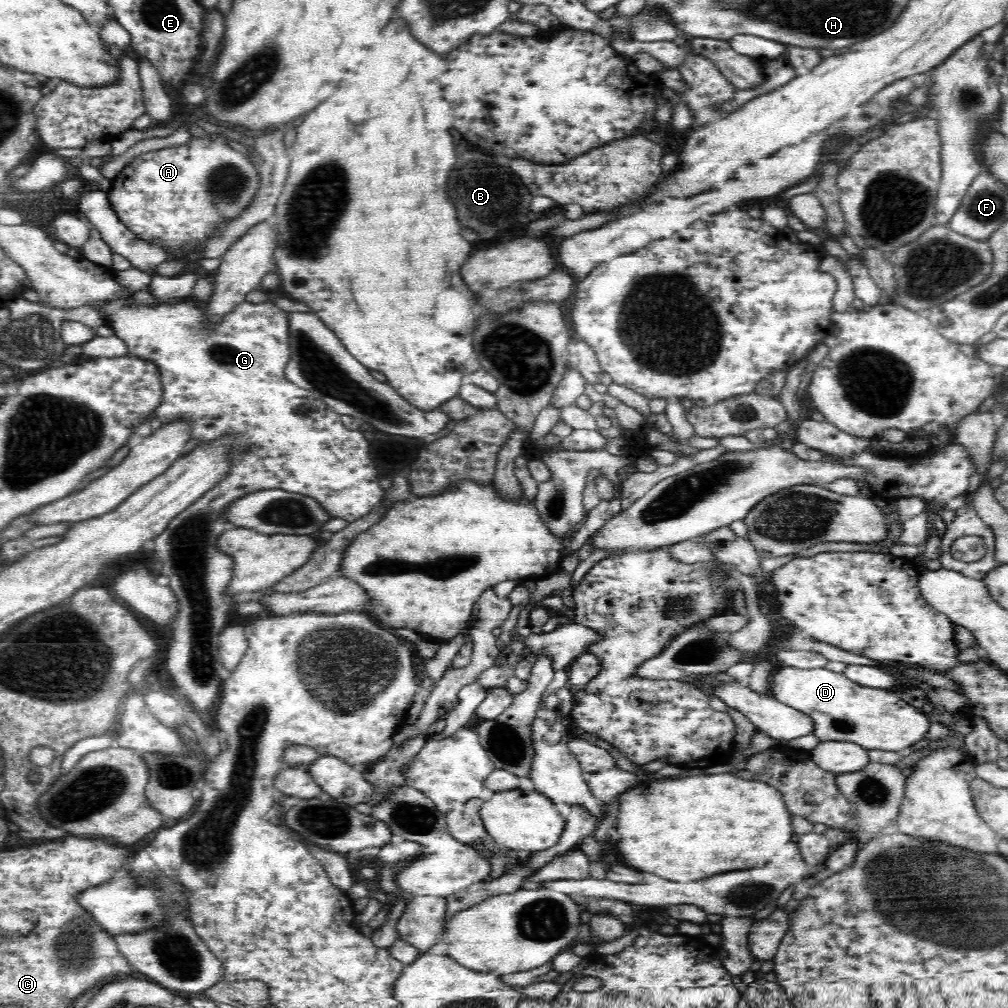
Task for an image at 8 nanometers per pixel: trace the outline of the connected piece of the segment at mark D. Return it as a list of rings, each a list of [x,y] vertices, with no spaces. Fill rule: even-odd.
[[[788,667],[778,670],[771,678],[771,692],[776,700],[791,706],[808,715],[814,720],[812,735],[821,742],[840,741],[856,742],[866,750],[902,750],[906,746],[912,746],[914,742],[922,740],[926,730],[930,728],[930,722],[916,707],[902,701],[896,695],[896,689],[872,688],[862,686],[844,676],[844,673],[836,673],[824,668],[802,670]]]

